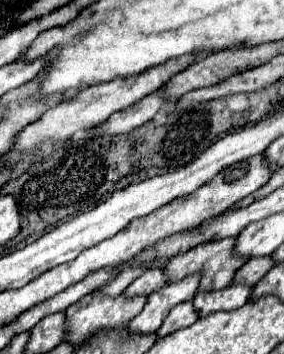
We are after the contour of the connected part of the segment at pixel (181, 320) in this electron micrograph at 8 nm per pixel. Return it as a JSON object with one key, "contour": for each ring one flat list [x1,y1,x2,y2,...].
{"contour":[[183,302,183,304,177,304,169,316,165,318,163,326,159,328,157,332,157,338,165,338,167,334,175,332,175,330,181,330,181,328,187,328,191,324,195,324,199,320,199,314,193,310,193,302]]}

